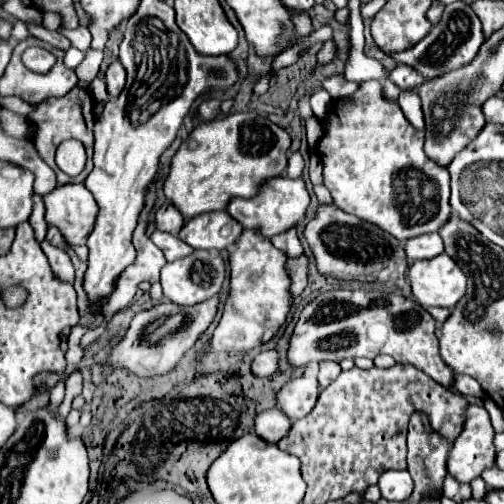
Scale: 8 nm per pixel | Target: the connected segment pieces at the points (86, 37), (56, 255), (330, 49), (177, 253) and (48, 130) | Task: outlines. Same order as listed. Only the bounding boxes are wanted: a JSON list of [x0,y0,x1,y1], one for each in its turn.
[[62,26,92,52],[40,240,74,282],[316,40,336,66],[152,232,194,262],[30,88,94,184]]

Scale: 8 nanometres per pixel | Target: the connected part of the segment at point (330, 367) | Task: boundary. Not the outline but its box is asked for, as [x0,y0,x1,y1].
[318,362,340,390]

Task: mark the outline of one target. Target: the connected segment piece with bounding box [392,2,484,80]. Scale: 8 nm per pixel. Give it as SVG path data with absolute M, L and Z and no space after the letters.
M452 2L446 6L446 12L442 14L440 22L428 32L428 36L424 36L422 42L414 44L414 48L408 48L406 52L392 54L392 58L398 64L412 66L416 72L424 76L424 80L432 80L436 76L450 72L452 68L462 68L462 64L470 64L470 60L474 60L474 56L478 54L482 42L484 36L478 16L466 2Z

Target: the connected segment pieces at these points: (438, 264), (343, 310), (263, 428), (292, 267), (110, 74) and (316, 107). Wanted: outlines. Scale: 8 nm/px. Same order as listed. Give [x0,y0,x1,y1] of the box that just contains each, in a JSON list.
[[408,254,466,308],[288,290,454,386],[254,408,292,444],[286,254,308,296],[106,60,126,98],[310,90,332,120]]

